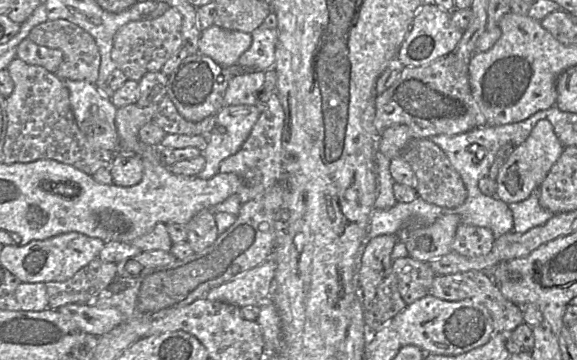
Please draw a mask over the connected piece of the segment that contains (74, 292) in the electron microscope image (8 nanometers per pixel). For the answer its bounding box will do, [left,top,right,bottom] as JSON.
[46,258,116,309]

